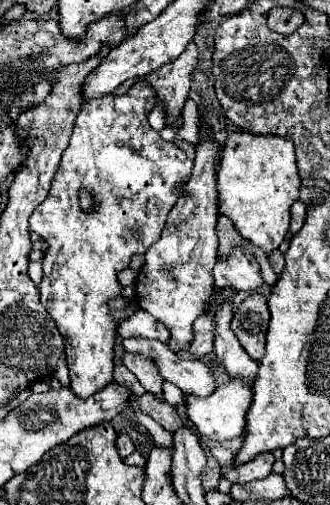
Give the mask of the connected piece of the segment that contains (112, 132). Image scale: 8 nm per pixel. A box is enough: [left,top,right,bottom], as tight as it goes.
[30,80,192,398]

